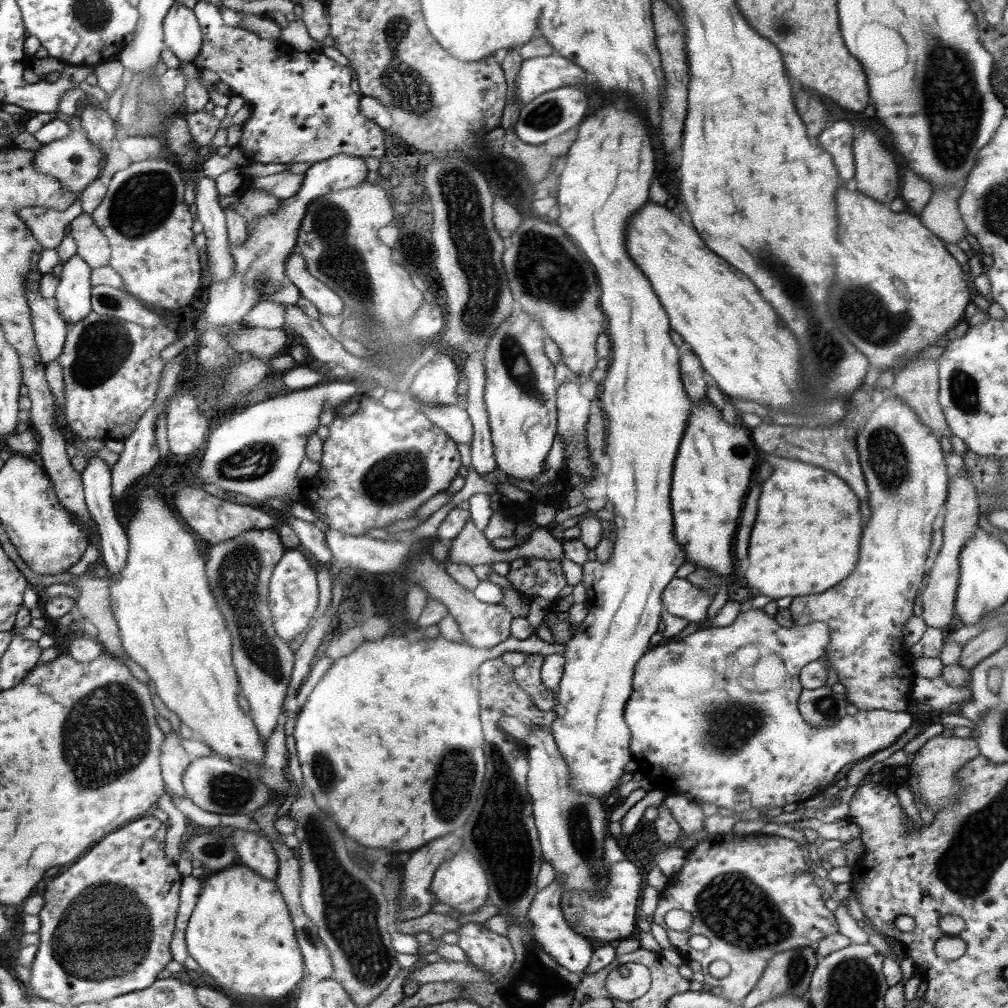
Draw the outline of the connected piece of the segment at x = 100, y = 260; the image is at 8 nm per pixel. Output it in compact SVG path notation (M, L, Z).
M82 214L69 224L69 234L76 241L77 253L91 269L108 266L111 248L104 233L96 226L91 214Z

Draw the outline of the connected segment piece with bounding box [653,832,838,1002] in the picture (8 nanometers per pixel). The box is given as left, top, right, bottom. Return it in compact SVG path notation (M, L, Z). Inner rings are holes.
M762 832L714 835L698 840L692 849L687 851L686 863L678 874L670 877L667 886L660 891L660 900L653 914L653 922L665 926L665 914L669 910L680 909L692 915L693 923L684 933L667 930L669 942L679 955L689 962L700 962L704 985L706 988L720 986L721 995L733 1002L741 1002L760 980L768 961L774 955L798 948L810 947L817 949L818 942L828 935L837 932L835 914L828 910L822 891L814 884L812 868L804 862L803 851L799 844L788 838L765 835ZM694 935L702 935L710 939L711 946L705 951L688 948L688 939ZM714 960L724 960L731 966L725 978L714 978L708 966Z

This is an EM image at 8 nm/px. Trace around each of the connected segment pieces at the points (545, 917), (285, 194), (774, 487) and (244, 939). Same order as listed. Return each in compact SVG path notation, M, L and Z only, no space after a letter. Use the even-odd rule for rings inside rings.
M554 880L550 886L542 888L536 893L535 899L529 906L527 918L530 925L527 926L528 934L534 938L534 942L554 959L558 965L563 966L571 973L581 973L588 966L592 958L594 948L591 946L590 940L586 937L574 932L569 928L561 909L561 897L563 894L560 888L560 880Z
M282 171L273 175L256 177L253 187L276 198L287 199L294 196L301 189L305 174Z
M766 454L766 462L774 466L772 476L762 484L762 494L758 500L758 518L750 536L750 568L744 571L744 580L754 586L760 594L770 598L804 597L824 592L844 580L856 566L862 518L858 496L852 488L834 476L832 471L792 459L780 460Z
M237 862L234 866L216 871L204 881L199 898L185 930L187 952L212 978L218 980L222 988L256 998L275 999L299 986L305 974L305 962L294 936L286 902L282 900L283 896L275 882L264 880L254 870Z

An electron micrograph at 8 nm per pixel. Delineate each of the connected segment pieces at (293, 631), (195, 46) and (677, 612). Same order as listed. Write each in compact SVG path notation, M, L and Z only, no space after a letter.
M294 548L286 549L271 574L268 598L273 627L285 643L290 644L290 640L294 640L308 626L310 618L318 608L318 600L316 571L308 562L308 558L302 554L302 551Z
M172 5L163 20L166 48L178 57L181 63L193 63L200 52L203 34L194 11L186 5Z
M672 578L663 593L663 607L674 616L685 618L690 623L707 620L707 609L714 597L710 597L686 578Z

